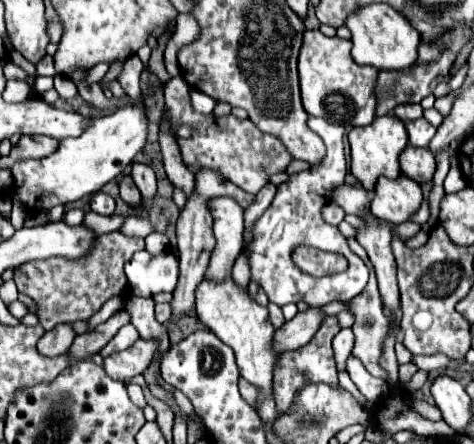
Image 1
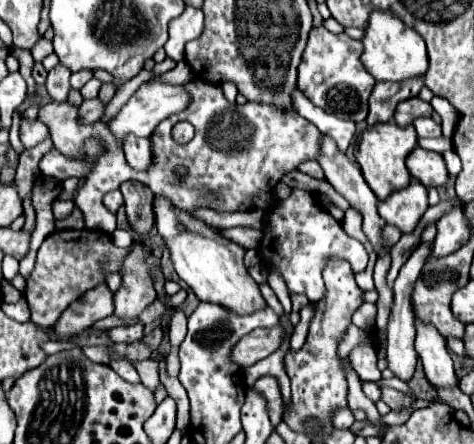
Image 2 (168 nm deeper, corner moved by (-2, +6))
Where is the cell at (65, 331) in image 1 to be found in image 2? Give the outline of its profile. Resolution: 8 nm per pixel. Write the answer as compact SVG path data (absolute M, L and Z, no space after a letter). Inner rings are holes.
M100 284L100 288L92 288L92 292L86 292L80 300L76 300L76 304L64 310L54 326L54 332L58 338L72 338L90 328L96 320L102 320L110 314L112 292L106 284Z

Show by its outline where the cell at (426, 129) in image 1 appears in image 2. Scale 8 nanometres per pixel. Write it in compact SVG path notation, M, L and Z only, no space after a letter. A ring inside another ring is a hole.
M416 118L414 128L416 128L420 138L436 138L442 134L440 124L436 124L432 118Z

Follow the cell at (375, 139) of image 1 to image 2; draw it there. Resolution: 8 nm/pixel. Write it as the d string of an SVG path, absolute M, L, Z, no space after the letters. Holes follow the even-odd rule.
M380 122L374 126L368 126L360 138L354 144L354 156L356 162L362 168L364 178L368 180L368 186L378 196L378 200L384 200L392 190L404 188L410 184L410 172L406 170L406 156L416 146L416 130L414 126L396 126L394 122Z

